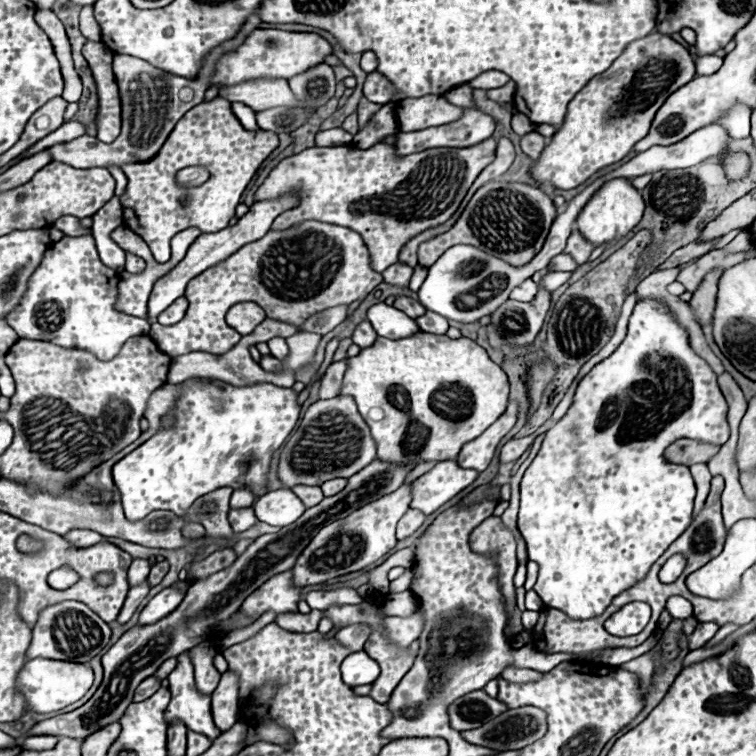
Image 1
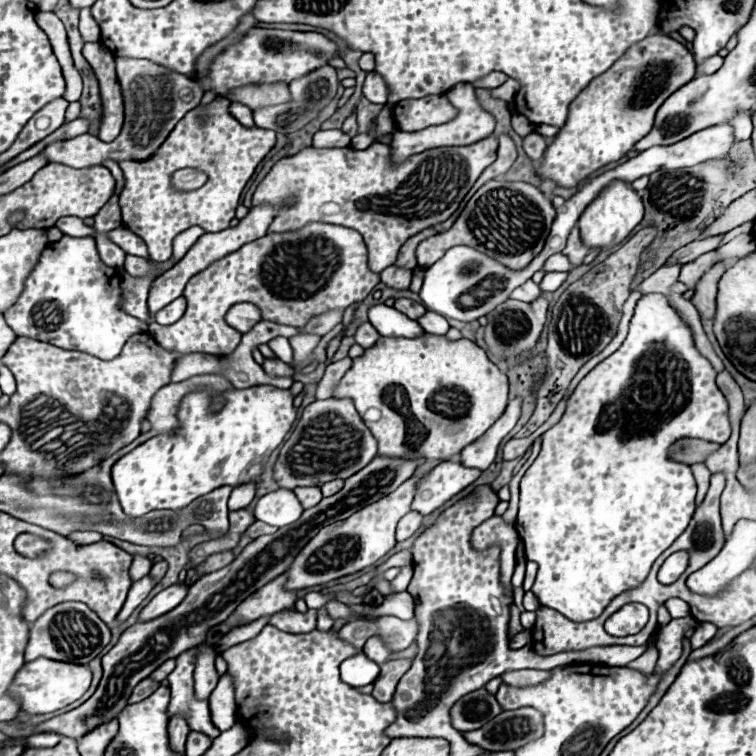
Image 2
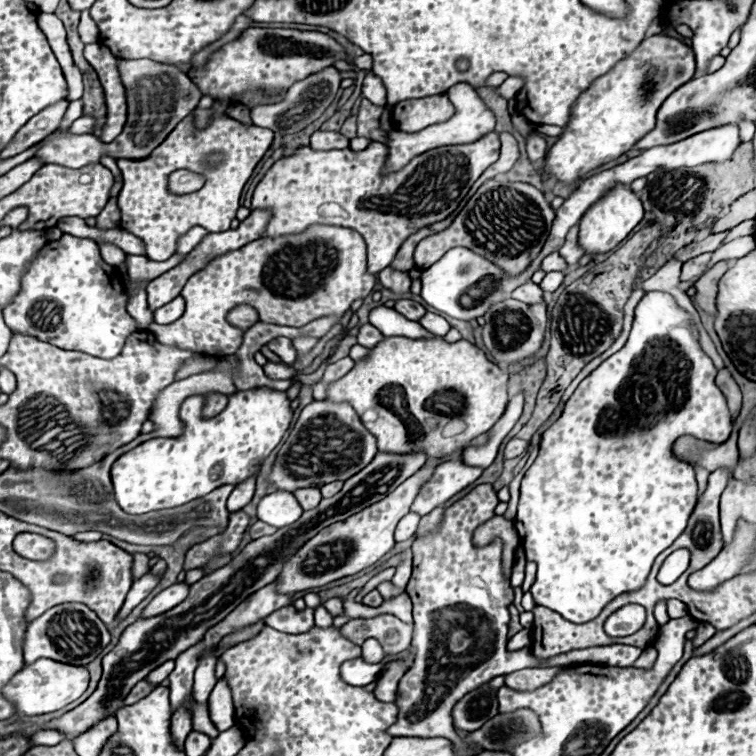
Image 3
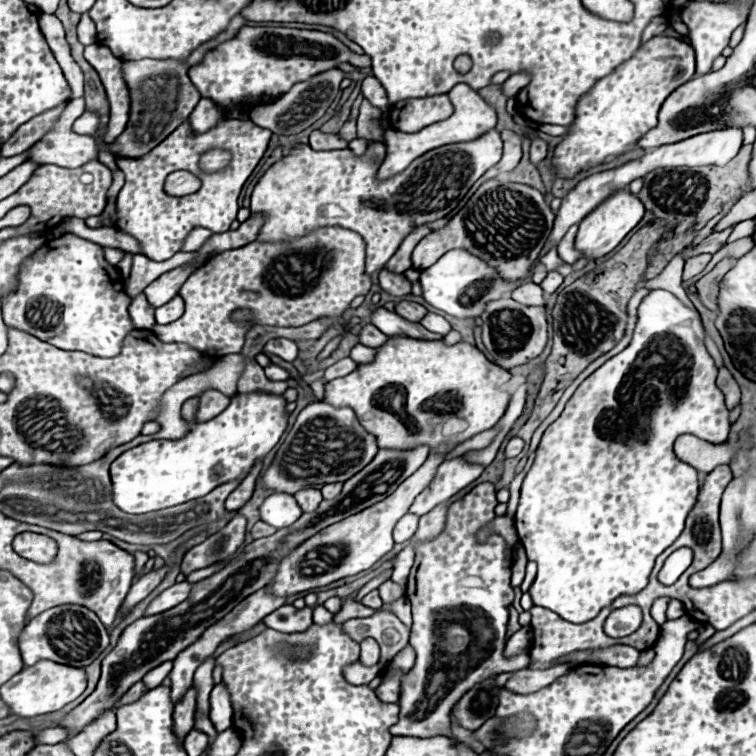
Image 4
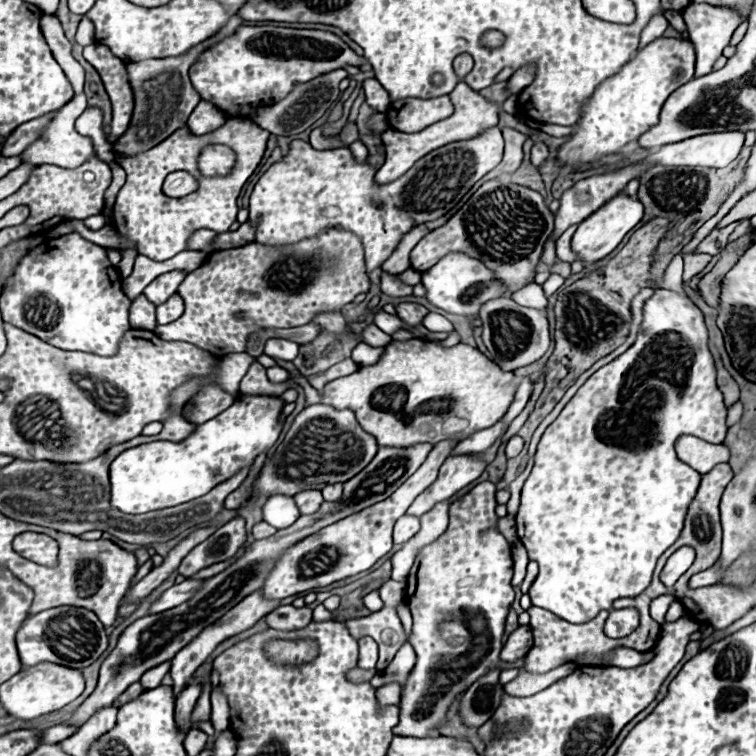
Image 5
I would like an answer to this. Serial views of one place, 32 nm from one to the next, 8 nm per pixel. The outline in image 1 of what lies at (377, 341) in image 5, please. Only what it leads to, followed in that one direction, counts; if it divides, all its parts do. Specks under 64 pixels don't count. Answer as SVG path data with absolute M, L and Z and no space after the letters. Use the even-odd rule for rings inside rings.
M364 320L364 322L354 330L354 336L352 336L354 344L358 344L360 348L372 346L372 342L374 342L376 338L378 338L378 334L376 334L376 330L372 328L372 324L370 324L368 320Z

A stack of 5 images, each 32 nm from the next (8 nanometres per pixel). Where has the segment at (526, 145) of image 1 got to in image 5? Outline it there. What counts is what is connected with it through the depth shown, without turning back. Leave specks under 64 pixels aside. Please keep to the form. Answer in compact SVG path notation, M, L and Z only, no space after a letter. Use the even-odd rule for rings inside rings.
M536 142L532 146L532 164L534 166L542 166L546 160L548 160L548 148L546 148L546 144Z

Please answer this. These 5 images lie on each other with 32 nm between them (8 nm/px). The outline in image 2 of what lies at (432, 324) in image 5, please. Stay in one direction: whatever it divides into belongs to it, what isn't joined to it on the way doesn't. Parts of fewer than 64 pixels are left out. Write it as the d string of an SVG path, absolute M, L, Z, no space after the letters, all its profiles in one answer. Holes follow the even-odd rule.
M426 312L418 322L420 322L420 326L422 326L428 334L444 336L444 334L450 330L450 324L446 322L446 318L442 318L440 314L434 314L434 312Z

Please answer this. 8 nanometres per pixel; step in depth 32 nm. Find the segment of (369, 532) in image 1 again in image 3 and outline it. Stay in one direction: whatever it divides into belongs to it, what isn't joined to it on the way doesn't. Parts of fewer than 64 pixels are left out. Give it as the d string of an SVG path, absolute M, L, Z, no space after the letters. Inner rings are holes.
M430 458L416 474L402 482L402 486L398 486L398 490L388 494L384 500L342 522L336 522L334 526L326 526L326 530L320 530L314 538L310 538L310 542L306 542L306 546L298 548L298 554L290 556L290 562L286 562L286 566L282 566L282 572L276 578L276 590L280 594L294 594L308 588L324 586L344 576L358 574L360 570L370 568L374 562L378 562L386 552L394 548L394 528L398 520L410 512L418 490L424 486L426 478L434 474L434 466L438 466L440 462L442 460L438 458Z

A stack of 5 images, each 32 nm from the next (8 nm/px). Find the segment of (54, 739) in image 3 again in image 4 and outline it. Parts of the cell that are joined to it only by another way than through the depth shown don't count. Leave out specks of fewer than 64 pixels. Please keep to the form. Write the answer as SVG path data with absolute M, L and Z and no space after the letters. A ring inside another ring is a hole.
M48 728L36 734L36 742L38 744L60 744L70 736L70 732L66 728Z

